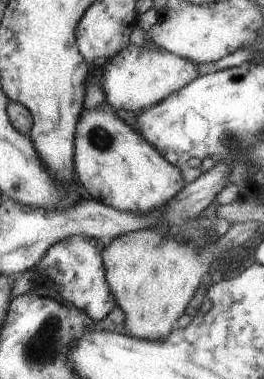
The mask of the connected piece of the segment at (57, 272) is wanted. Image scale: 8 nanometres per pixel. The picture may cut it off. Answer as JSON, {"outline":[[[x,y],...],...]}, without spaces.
{"outline":[[[83,235],[70,236],[53,245],[37,265],[46,284],[53,286],[64,301],[68,300],[76,304],[78,309],[87,312],[95,320],[103,320],[119,306],[115,293],[107,280],[102,255],[105,246],[105,243],[98,238],[87,238]]]}

